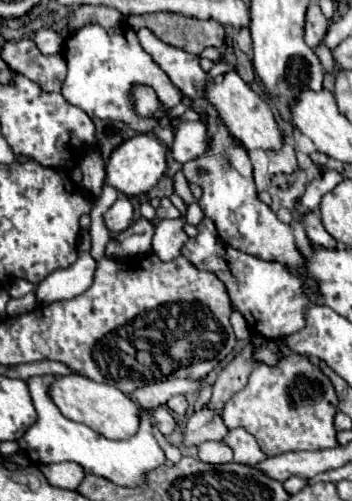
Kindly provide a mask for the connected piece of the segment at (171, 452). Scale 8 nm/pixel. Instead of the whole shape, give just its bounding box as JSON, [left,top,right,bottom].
[152,422,182,464]

